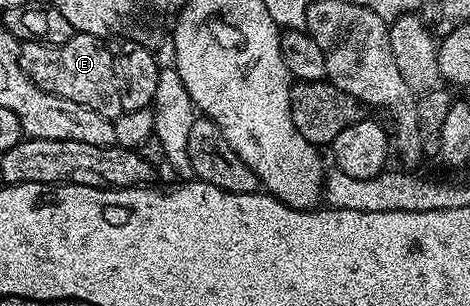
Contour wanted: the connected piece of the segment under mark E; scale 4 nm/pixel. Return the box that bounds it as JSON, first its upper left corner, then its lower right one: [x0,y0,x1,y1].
[20,33,124,119]

